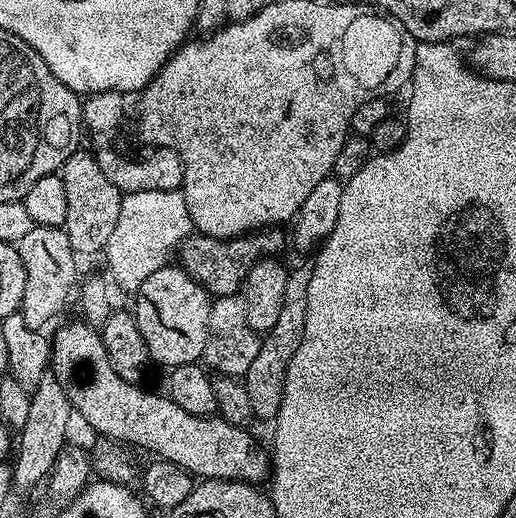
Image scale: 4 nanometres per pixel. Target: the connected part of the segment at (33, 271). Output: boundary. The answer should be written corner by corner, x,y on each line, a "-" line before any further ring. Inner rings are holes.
32,225
25,236
17,243
21,264
25,264
25,296
21,313
25,324
34,330
43,330
63,310
67,297
71,294
71,285
76,285
75,261
77,255
69,244
66,229
58,226

